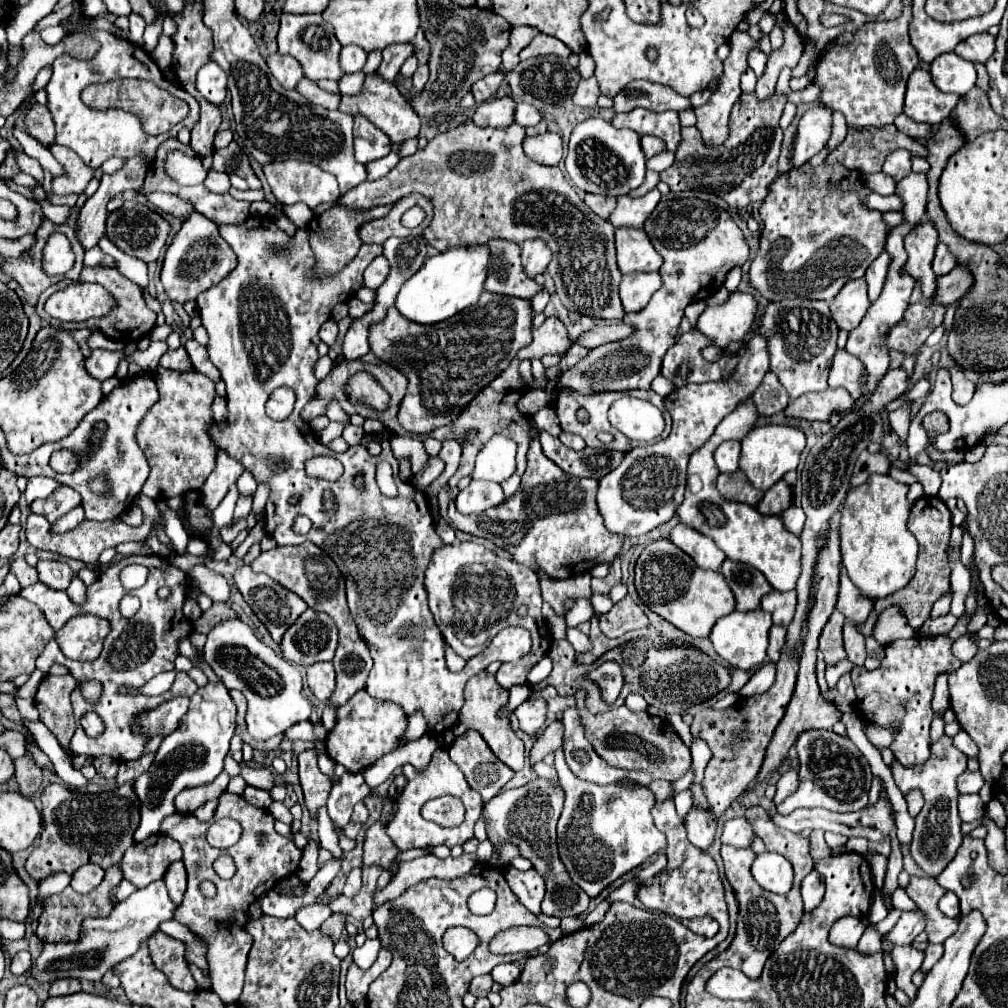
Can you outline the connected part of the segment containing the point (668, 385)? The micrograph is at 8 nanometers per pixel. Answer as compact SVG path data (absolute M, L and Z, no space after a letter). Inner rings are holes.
M660 374L651 383L651 389L661 397L666 398L673 392L675 386L670 380L667 380Z

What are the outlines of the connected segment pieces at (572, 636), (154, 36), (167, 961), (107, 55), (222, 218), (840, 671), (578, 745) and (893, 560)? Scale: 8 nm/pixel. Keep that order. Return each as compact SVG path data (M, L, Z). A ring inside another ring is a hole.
M567 628L567 640L573 644L573 648L575 648L577 654L591 650L589 638L587 638L579 628Z
M159 13L159 16L156 18L156 20L152 24L146 26L143 34L143 48L148 53L151 53L155 49L158 43L159 35L163 31L162 24L166 17L167 14Z
M155 932L149 938L149 952L155 966L167 974L169 982L185 992L197 990L197 984L183 960L183 942L167 936L165 932Z
M101 30L99 42L101 42L101 50L97 52L97 56L91 62L77 62L69 54L57 56L53 62L53 76L45 90L49 96L47 106L55 120L55 142L59 145L69 146L87 166L101 168L101 164L111 156L119 156L119 158L139 156L149 166L157 154L157 148L165 140L177 136L179 130L171 130L171 134L147 136L141 130L139 118L135 118L123 110L87 108L87 104L81 100L81 90L87 88L89 84L103 84L103 82L111 82L117 78L151 80L161 88L169 88L169 92L173 92L175 96L181 96L179 94L181 88L171 88L171 82L167 82L167 78L161 74L159 66L153 62L153 58L143 48L139 48L111 32L103 32L103 30ZM143 58L147 58L147 64L143 62Z
M163 166L163 186L157 174L149 172L141 188L143 194L155 190L163 190L179 196L181 200L189 200L195 212L207 216L217 224L241 224L249 218L249 202L237 202L229 194L211 194L205 186L181 186L165 174L165 166Z
M843 660L834 666L826 666L825 677L829 688L834 688L839 678L846 672L850 672L854 665L849 660Z
M571 706L563 712L561 718L565 736L563 736L563 748L565 748L565 758L571 768L571 772L587 782L595 784L611 784L621 778L629 778L637 784L649 786L653 776L649 772L639 772L639 770L623 770L609 766L603 762L603 758L593 750L591 742L585 738L585 728L581 724L581 718L577 714L577 708Z
M873 474L857 488L851 488L841 508L841 556L853 584L869 600L887 598L905 588L915 574L917 542L907 530L911 502L907 500L909 484L901 484L885 474Z

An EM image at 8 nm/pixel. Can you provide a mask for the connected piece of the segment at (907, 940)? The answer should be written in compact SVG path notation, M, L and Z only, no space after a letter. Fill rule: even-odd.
M909 910L903 912L895 928L887 934L887 938L897 946L897 944L911 944L913 938L923 932L925 928L925 912L923 910Z

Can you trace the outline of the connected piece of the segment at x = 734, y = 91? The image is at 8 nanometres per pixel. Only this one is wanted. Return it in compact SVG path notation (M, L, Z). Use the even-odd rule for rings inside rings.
M733 32L733 36L731 36L731 54L729 54L729 58L723 62L725 72L723 72L723 76L721 76L721 82L719 82L717 90L711 94L711 98L709 98L703 106L695 108L697 128L699 128L699 132L703 134L703 140L705 140L709 146L715 146L715 144L723 142L723 138L727 138L729 112L731 112L731 108L733 108L733 102L741 96L739 78L741 78L741 74L749 68L749 66L747 66L747 54L749 54L753 48L759 48L759 42L753 40L747 32Z

